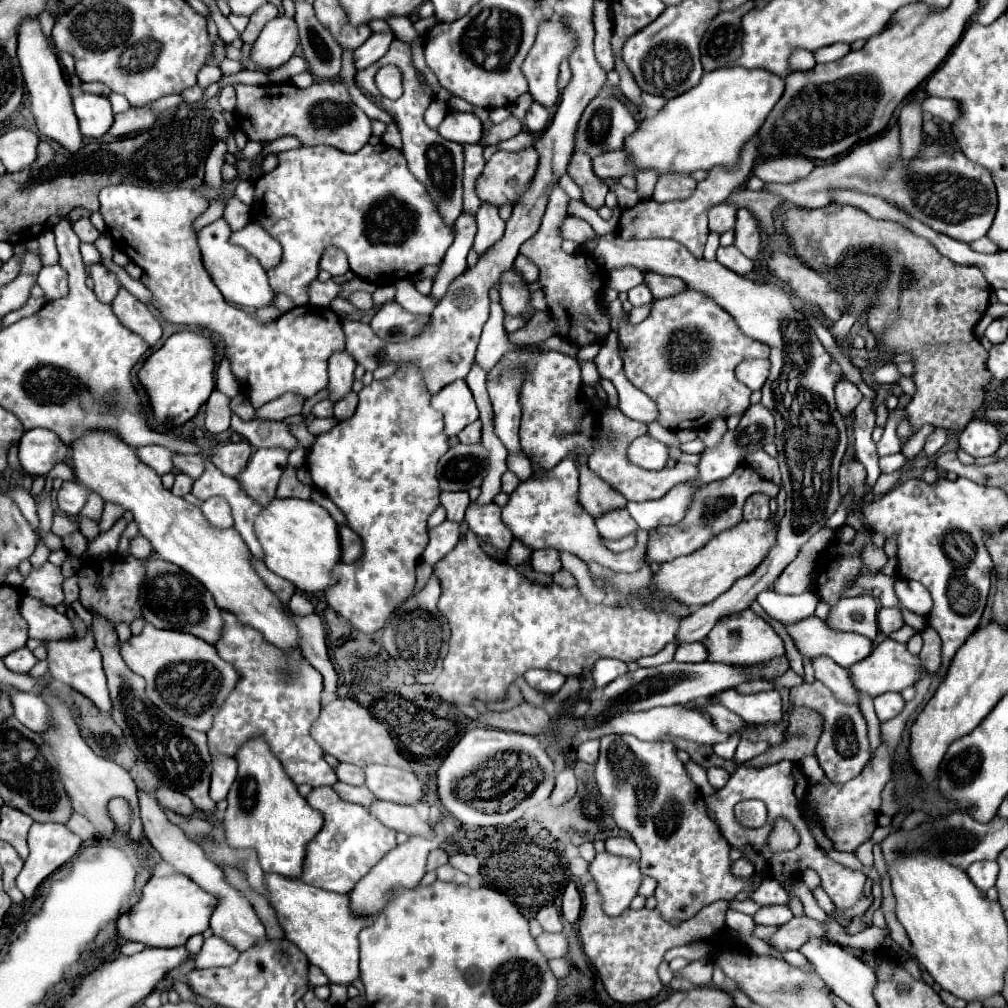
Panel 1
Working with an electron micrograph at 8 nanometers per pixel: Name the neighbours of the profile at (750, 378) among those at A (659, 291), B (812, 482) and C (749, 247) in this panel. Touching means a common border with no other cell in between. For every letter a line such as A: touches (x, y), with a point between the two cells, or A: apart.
A: apart
B: touches (769, 373)
C: apart

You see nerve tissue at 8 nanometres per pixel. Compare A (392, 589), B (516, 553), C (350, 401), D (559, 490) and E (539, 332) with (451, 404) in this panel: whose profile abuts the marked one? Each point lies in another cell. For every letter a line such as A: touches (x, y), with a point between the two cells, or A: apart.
A: touches (442, 417)
B: apart
C: apart
D: apart
E: apart

